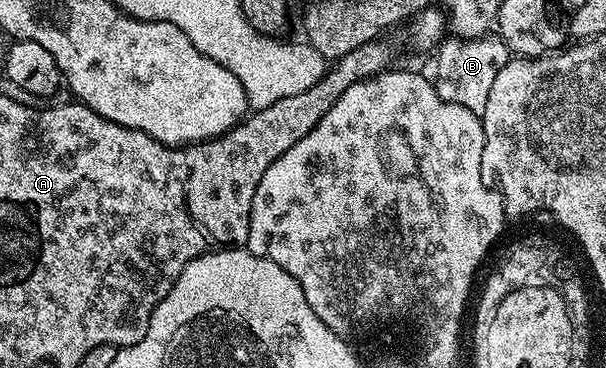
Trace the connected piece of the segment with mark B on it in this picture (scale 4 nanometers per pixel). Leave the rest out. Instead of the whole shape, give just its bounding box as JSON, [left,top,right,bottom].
[433,35,512,114]

